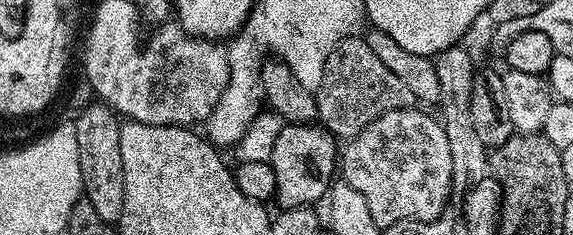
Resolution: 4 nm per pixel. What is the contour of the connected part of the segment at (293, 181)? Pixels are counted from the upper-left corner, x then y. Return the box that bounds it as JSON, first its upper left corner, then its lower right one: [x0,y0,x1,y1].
[272,124,338,210]

